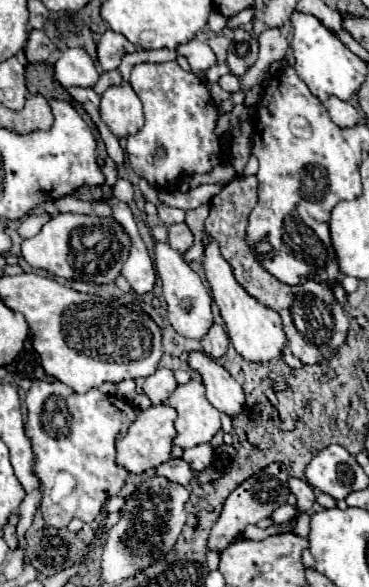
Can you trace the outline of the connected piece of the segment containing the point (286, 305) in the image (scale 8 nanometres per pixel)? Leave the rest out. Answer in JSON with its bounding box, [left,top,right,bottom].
[206,176,348,364]

